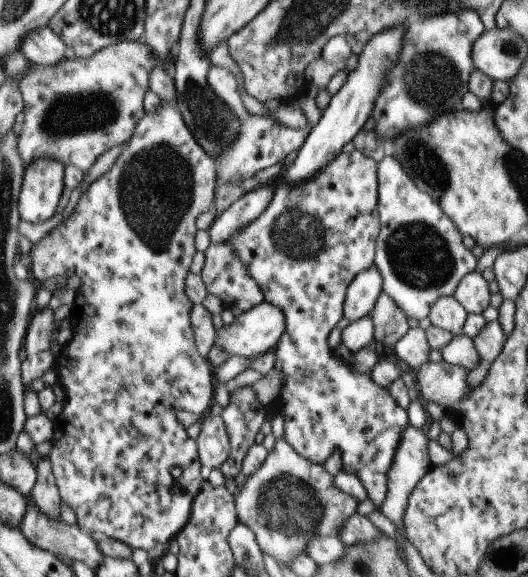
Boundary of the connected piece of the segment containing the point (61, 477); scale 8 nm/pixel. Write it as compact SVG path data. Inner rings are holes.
M162 101L158 112L145 113L144 118L138 123L134 136L128 141L128 146L122 150L120 160L114 164L114 168L90 185L90 188L81 195L72 214L35 243L30 254L30 276L39 283L50 280L52 276L78 275L81 280L80 288L75 294L72 312L68 316L72 323L72 337L63 345L53 364L53 370L65 392L62 412L53 419L54 437L51 441L52 452L49 458L60 496L63 502L76 512L78 524L83 531L89 534L103 532L108 537L116 538L132 548L142 548L150 552L150 556L156 561L162 559L168 552L170 542L176 539L178 533L182 532L189 523L195 498L199 495L199 491L204 489L205 478L199 444L178 421L176 412L192 412L202 419L209 414L214 402L214 372L210 368L208 358L200 354L196 344L195 329L192 326L192 311L195 305L186 292L186 278L190 274L192 258L197 251L196 220L198 216L202 216L206 210L212 208L218 184L215 158L200 146L200 142L196 140L195 134L184 120L176 103Z

